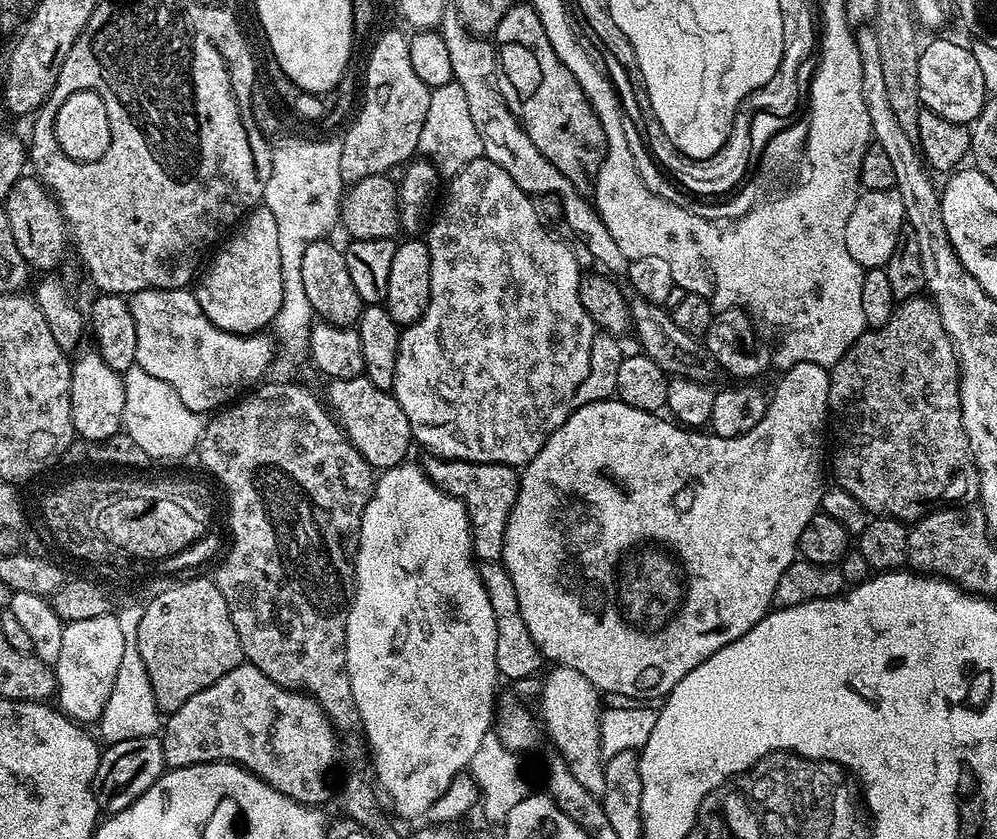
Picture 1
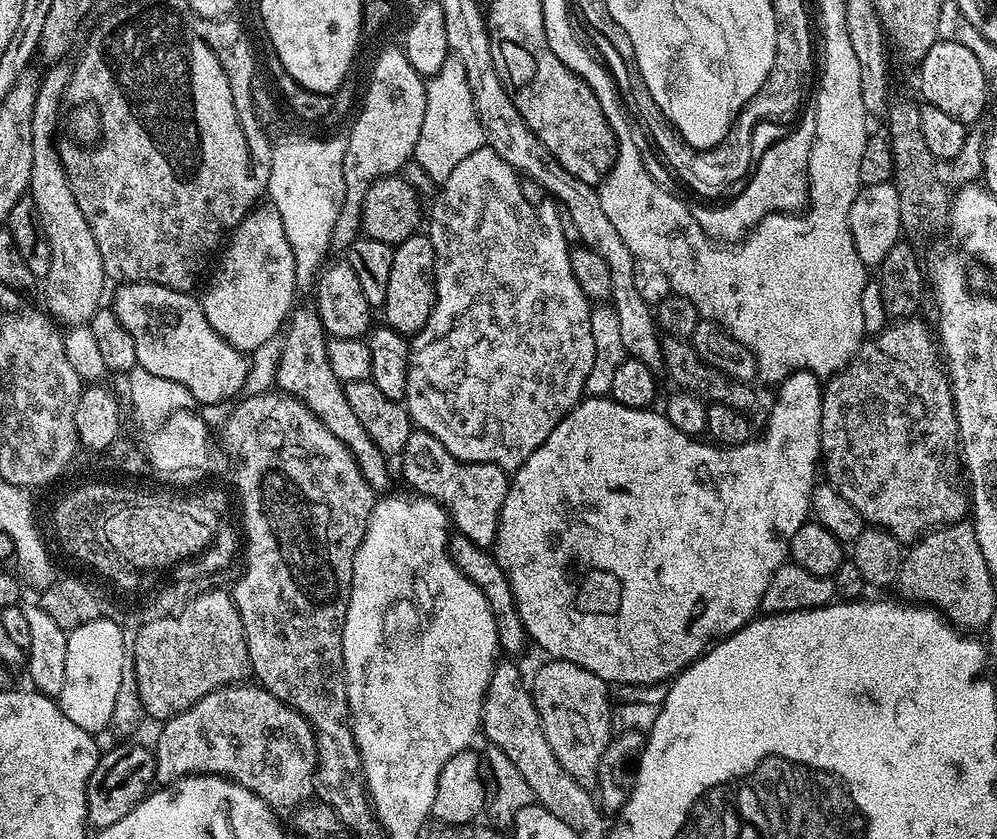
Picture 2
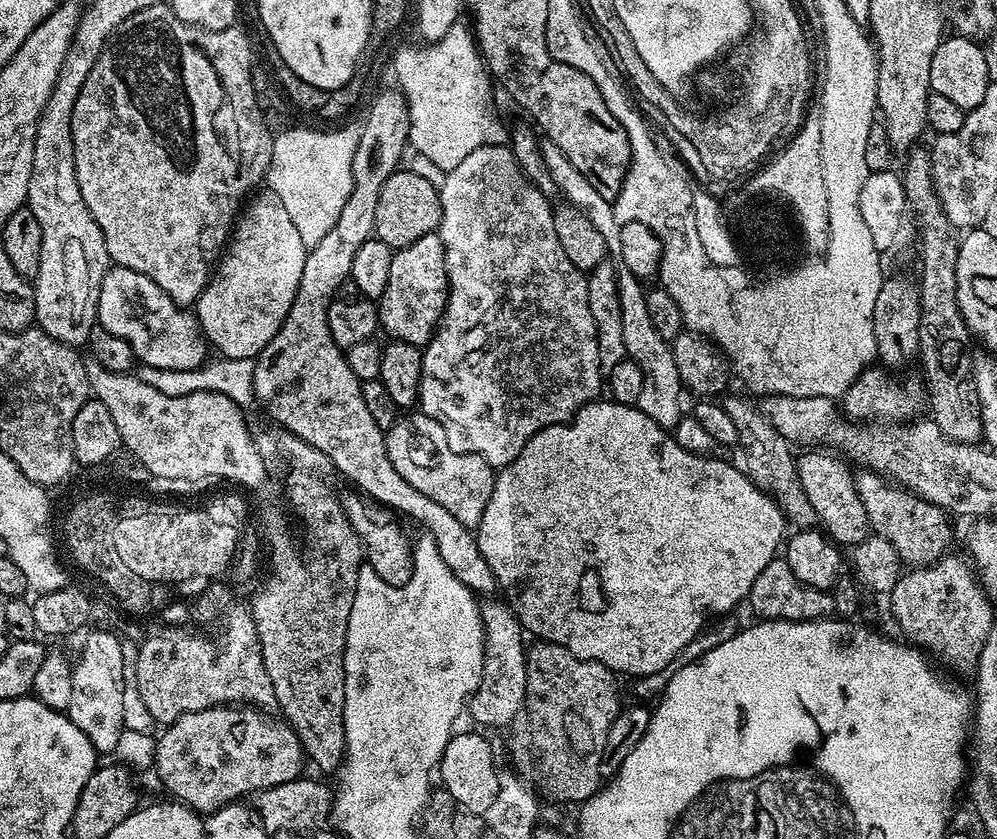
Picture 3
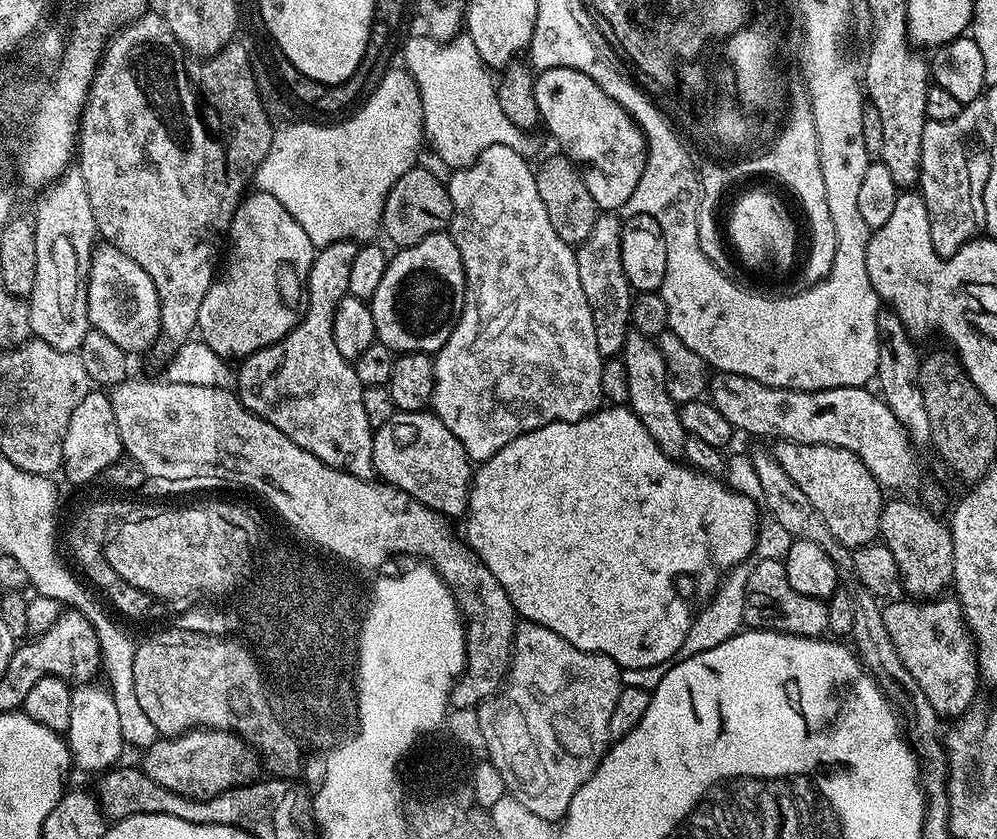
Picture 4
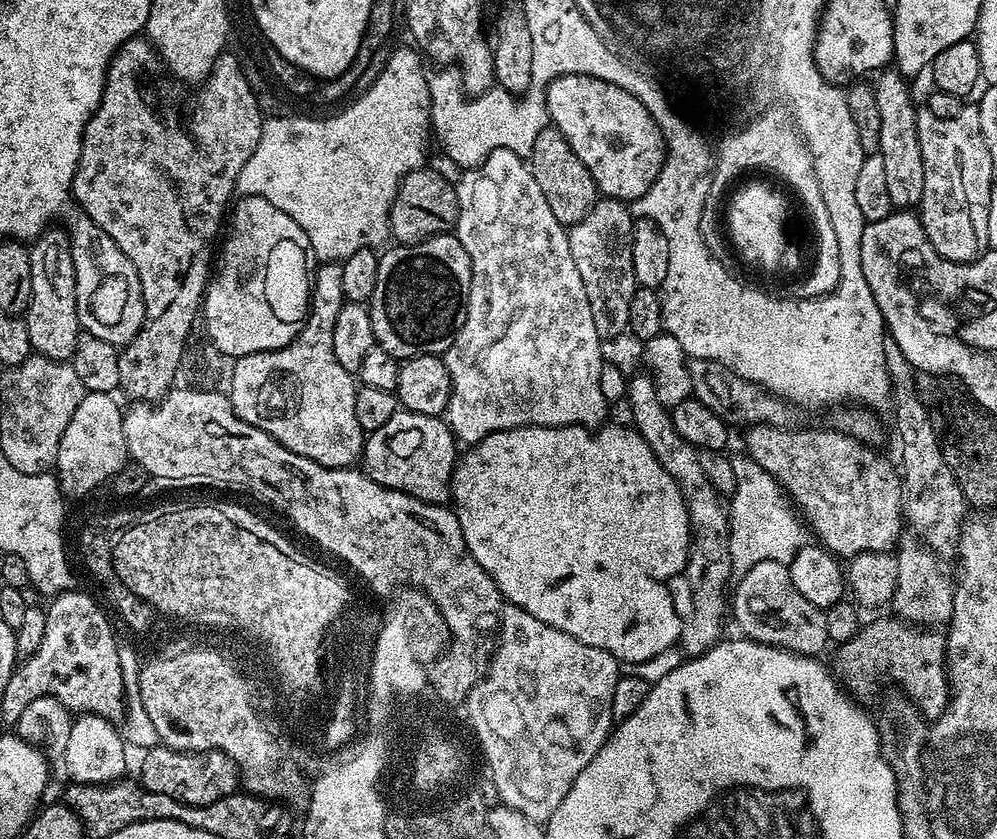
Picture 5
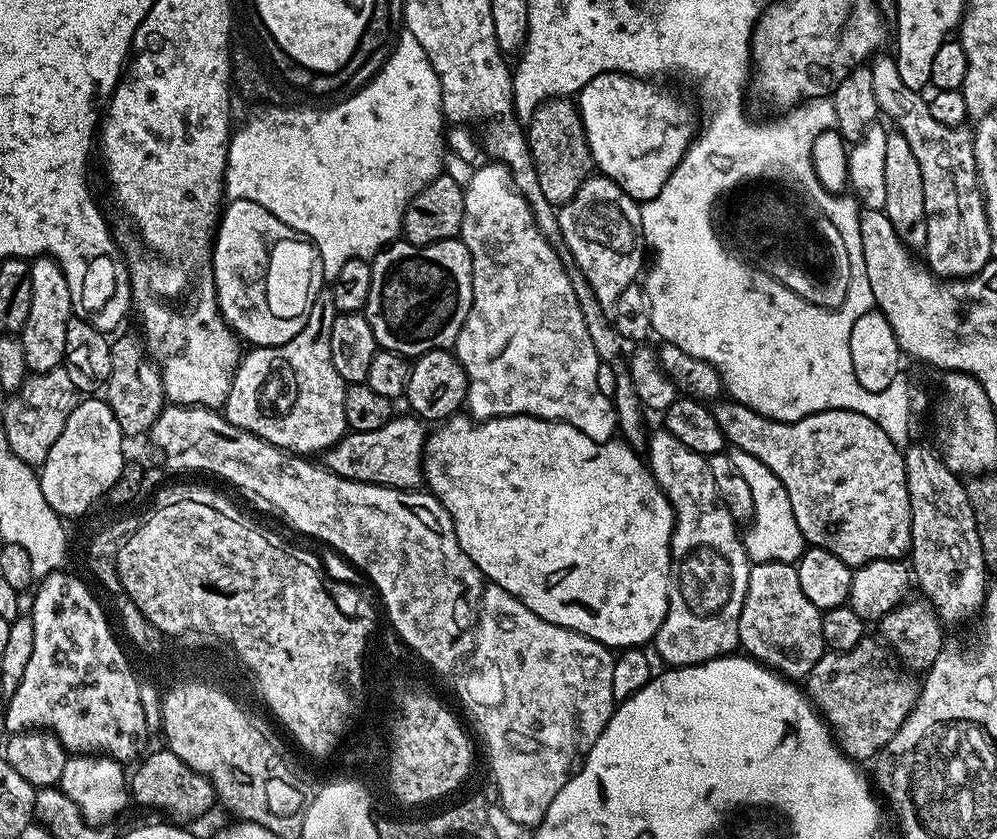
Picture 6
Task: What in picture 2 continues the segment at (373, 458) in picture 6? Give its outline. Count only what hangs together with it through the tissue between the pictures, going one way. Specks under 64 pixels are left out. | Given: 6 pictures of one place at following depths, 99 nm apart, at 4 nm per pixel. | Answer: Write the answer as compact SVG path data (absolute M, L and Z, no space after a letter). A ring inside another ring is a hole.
M413 430L406 442L402 453L404 460L404 480L409 484L413 493L428 497L429 500L437 500L445 512L448 513L451 523L457 533L470 532L470 542L474 542L482 549L488 550L495 545L498 526L492 529L494 516L480 514L480 496L482 488L480 484L494 484L494 494L498 494L498 502L502 502L502 490L508 490L509 484L502 484L502 478L510 478L509 473L497 464L465 464L464 461L454 458L428 432Z

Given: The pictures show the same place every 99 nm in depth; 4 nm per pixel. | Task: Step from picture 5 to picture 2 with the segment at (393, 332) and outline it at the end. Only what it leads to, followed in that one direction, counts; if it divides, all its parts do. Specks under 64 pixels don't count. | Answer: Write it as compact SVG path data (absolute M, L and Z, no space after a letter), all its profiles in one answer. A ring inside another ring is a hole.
M427 234L406 238L394 247L394 266L390 269L390 286L386 290L386 302L382 305L383 323L412 338L426 326L436 305L436 281L438 265L434 258L434 246Z

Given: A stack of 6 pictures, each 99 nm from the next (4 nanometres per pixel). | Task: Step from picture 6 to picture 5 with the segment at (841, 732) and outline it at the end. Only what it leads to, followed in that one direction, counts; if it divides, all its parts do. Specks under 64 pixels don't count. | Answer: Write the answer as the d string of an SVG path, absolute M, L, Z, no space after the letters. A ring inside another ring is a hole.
M899 618L892 620L872 620L854 633L851 638L843 641L836 652L835 675L841 685L857 701L865 702L875 694L879 688L888 688L893 684L893 689L902 690L903 695L920 707L921 712L929 721L936 721L944 712L948 711L950 699L950 672L946 667L946 640L936 630L921 630Z

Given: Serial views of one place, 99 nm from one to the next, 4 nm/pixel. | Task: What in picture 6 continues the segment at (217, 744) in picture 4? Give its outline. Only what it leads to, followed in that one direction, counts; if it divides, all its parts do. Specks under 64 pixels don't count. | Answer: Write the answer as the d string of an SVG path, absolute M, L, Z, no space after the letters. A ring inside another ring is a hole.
M170 751L150 752L135 765L136 773L131 773L131 799L135 803L137 800L144 808L165 812L168 815L166 817L176 822L188 822L184 820L196 820L199 816L206 815L211 810L212 804L217 803L216 791L207 776L198 774L190 766L186 766L182 758L178 758Z

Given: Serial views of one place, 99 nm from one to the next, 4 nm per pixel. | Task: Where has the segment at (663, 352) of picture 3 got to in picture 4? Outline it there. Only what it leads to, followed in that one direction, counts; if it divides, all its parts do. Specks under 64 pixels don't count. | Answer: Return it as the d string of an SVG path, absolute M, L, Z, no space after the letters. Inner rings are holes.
M635 330L629 331L625 338L622 359L626 366L626 376L630 378L627 407L632 409L632 413L639 418L642 426L646 426L650 438L654 438L654 442L667 456L683 457L686 433L682 426L679 407L670 398L668 367L659 343L651 336L644 336Z

